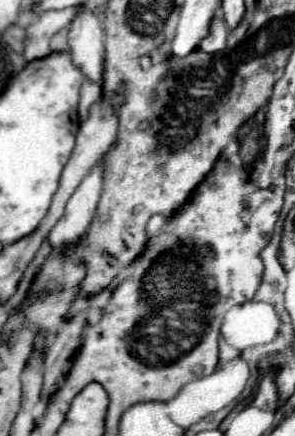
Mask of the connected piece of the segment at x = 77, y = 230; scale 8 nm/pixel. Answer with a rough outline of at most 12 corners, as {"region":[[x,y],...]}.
{"region":[[95,164],[49,234],[53,248],[79,240],[93,220],[103,188]]}

